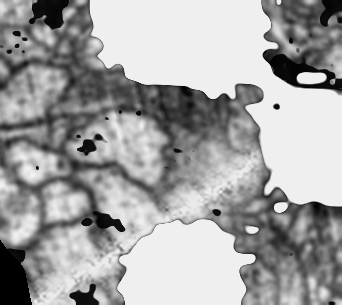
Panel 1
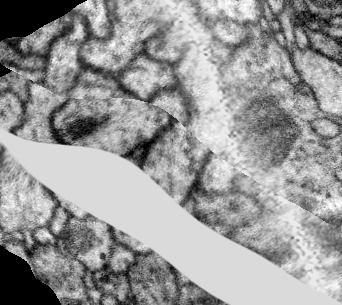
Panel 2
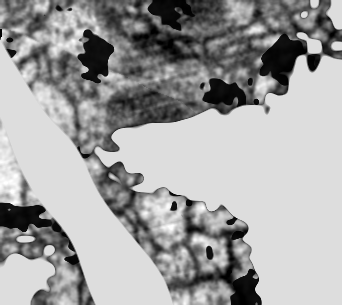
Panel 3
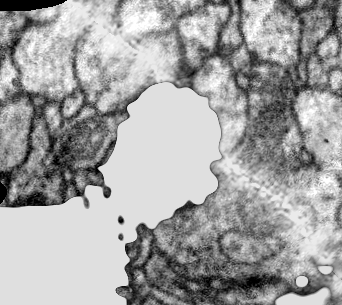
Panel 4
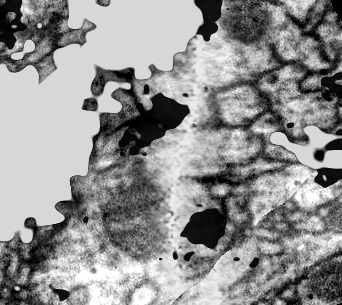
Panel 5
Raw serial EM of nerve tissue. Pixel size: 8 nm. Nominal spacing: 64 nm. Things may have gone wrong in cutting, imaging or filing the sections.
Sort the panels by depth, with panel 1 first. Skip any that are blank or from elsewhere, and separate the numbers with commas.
1, 4, 3, 2, 5

